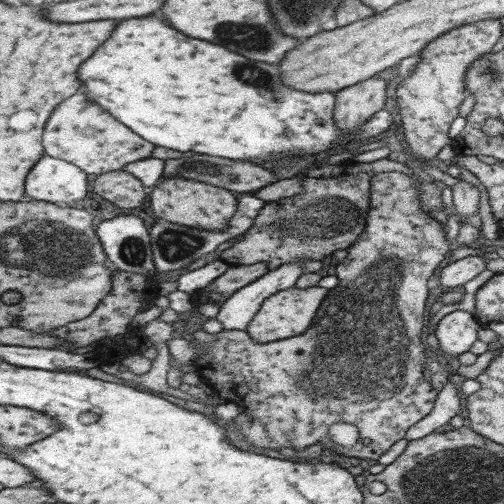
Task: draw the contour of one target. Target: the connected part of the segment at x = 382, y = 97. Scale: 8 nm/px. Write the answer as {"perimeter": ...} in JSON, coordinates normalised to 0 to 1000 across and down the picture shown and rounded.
{"perimeter":[[[750,149],[665,185],[665,246],[675,260],[706,260],[746,222],[768,214],[778,192],[768,188],[768,163]]]}

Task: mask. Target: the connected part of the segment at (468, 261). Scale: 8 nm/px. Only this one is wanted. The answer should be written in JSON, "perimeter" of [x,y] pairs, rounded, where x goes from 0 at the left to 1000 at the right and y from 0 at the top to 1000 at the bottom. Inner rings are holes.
{"perimeter":[[[956,506],[925,508],[889,522],[873,540],[873,562],[881,569],[907,569],[940,554],[964,534],[964,512]]]}

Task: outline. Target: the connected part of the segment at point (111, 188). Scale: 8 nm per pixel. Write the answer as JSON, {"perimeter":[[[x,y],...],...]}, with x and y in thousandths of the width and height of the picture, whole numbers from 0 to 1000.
{"perimeter":[[[252,337],[202,345],[192,351],[185,369],[206,393],[230,401],[242,413],[274,413],[300,391],[290,381],[286,359]]]}

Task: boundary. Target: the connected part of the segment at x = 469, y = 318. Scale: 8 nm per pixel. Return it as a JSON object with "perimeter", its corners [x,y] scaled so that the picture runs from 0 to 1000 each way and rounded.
{"perimeter":[[[903,615],[883,625],[863,655],[875,696],[893,702],[897,710],[909,710],[913,702],[933,696],[954,647],[940,621]]]}

